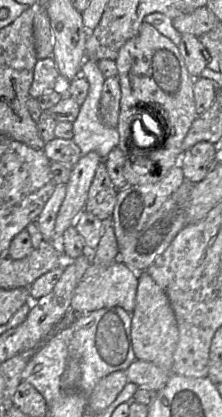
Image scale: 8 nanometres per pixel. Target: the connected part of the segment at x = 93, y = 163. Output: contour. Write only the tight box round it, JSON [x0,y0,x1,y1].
[56,151,102,241]

